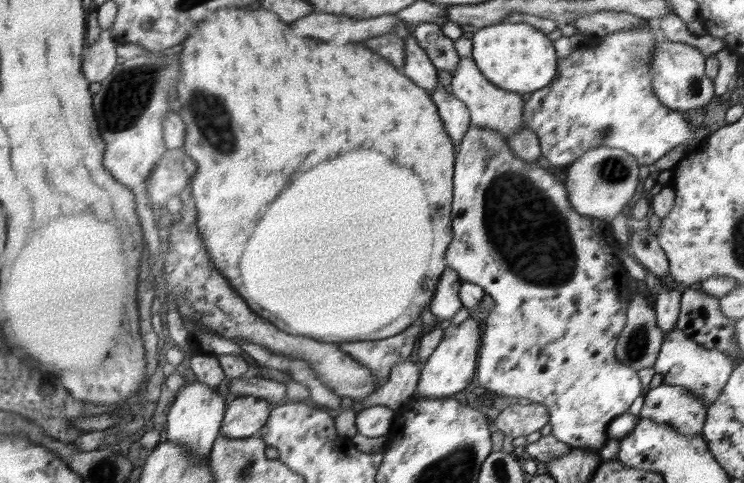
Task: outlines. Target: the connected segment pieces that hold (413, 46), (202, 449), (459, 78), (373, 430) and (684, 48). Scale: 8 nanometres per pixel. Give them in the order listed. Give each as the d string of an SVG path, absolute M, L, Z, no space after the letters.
M412 34L403 39L405 44L405 61L400 68L412 82L428 92L440 86L438 68L431 63L427 52L417 43Z
M198 380L187 382L178 391L167 411L167 440L184 445L187 453L197 459L208 457L214 441L220 435L220 426L222 426L226 407L224 396L218 391L212 390L212 388Z
M461 58L451 72L451 89L456 98L459 98L468 107L471 125L487 128L499 132L504 140L508 140L518 132L523 124L523 108L525 101L521 93L508 92L493 85L475 65L473 58Z
M387 406L363 408L355 418L357 434L370 438L387 435L391 431L395 413Z
M659 37L651 62L653 91L659 101L673 111L682 113L706 108L708 102L715 96L713 80L705 73L706 59L707 57L694 46Z

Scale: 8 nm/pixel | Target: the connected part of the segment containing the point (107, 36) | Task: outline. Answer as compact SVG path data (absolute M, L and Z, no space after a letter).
M101 29L98 40L84 49L83 73L89 83L102 82L118 64L113 30Z

